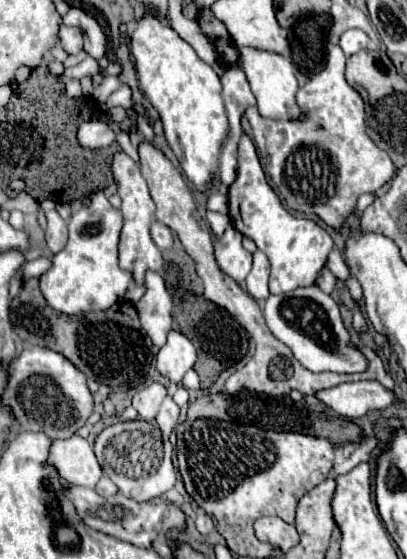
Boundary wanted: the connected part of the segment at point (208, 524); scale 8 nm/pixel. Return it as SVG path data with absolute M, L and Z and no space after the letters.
M199 512L199 514L197 514L197 530L199 530L203 536L207 536L207 534L211 534L211 532L215 530L215 524L213 524L213 520L211 520L207 514Z

